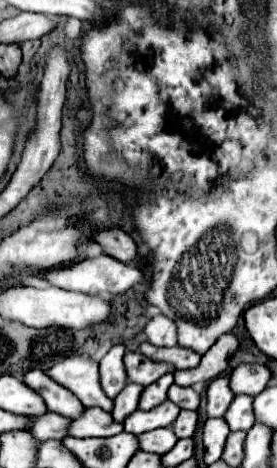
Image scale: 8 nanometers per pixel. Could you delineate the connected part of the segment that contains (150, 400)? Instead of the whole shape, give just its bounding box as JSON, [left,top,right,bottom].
[139,374,173,410]

